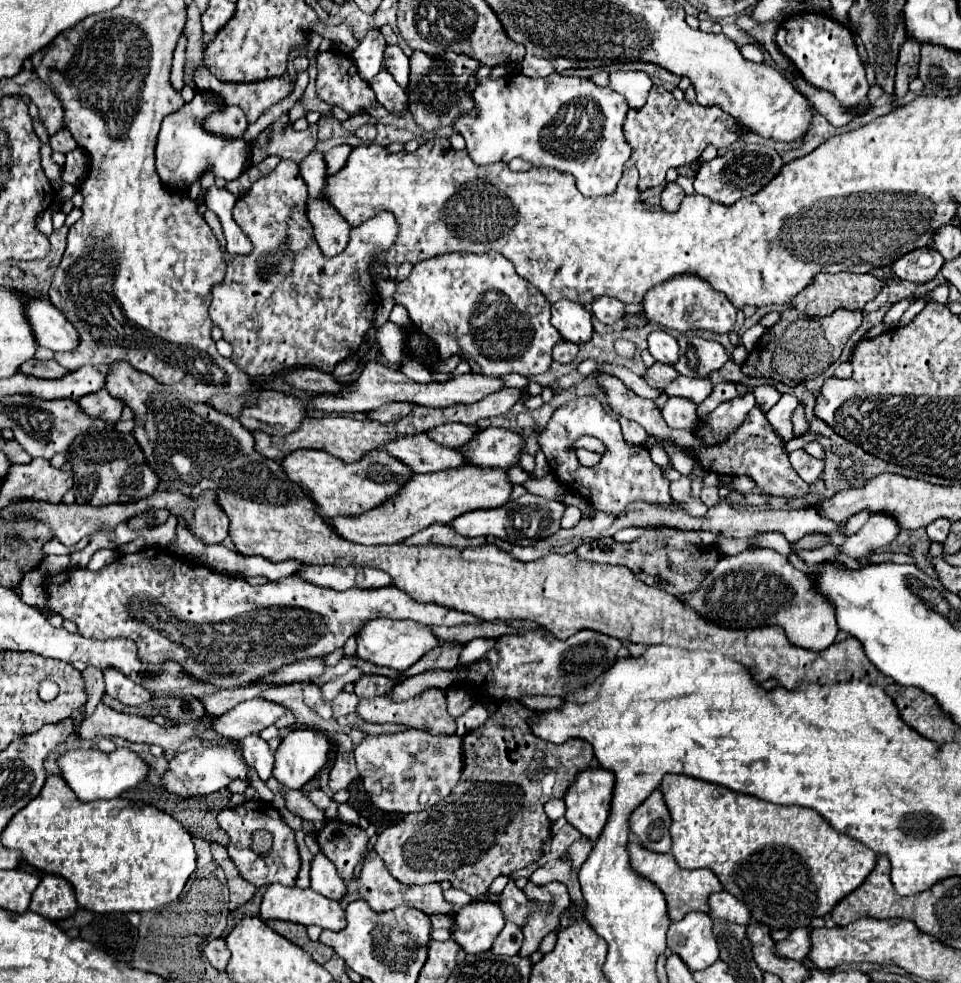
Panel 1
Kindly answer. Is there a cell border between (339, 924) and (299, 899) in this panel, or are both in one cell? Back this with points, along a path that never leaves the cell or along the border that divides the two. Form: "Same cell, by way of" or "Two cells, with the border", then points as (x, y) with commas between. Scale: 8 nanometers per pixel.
Same cell, by way of (316, 912)

